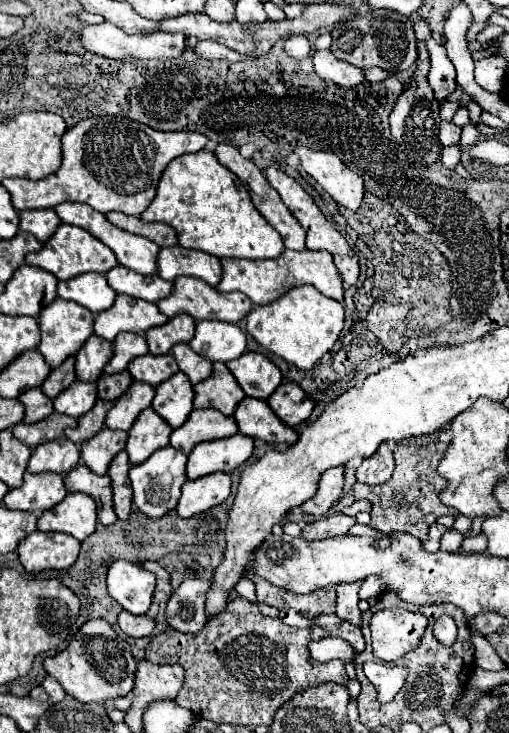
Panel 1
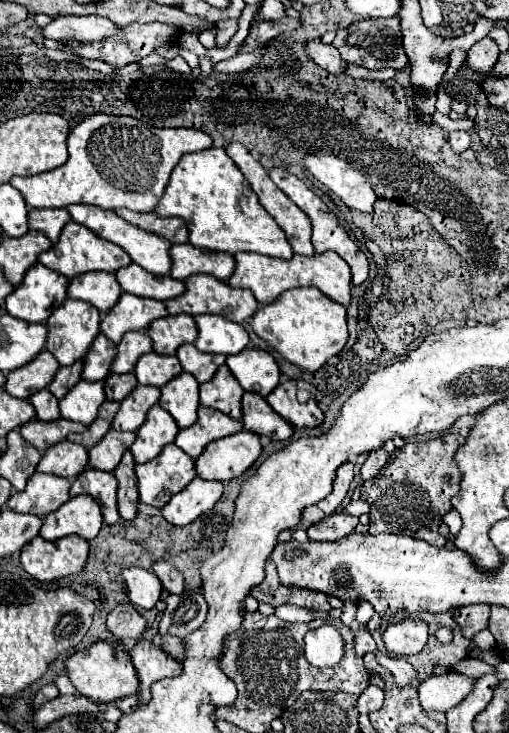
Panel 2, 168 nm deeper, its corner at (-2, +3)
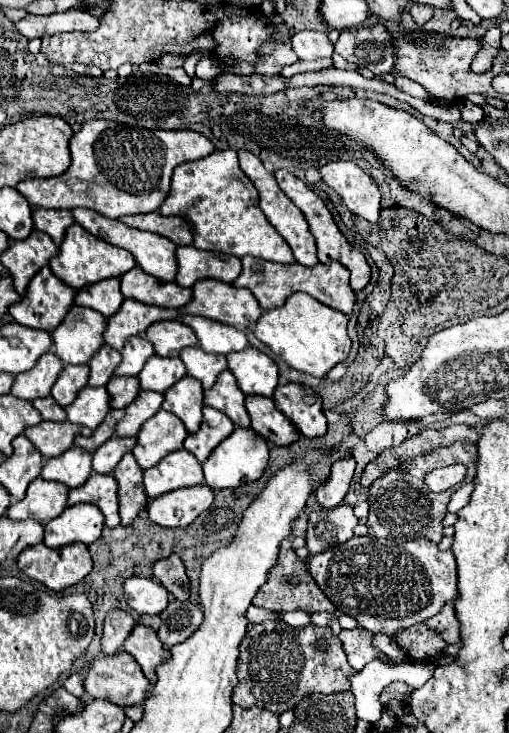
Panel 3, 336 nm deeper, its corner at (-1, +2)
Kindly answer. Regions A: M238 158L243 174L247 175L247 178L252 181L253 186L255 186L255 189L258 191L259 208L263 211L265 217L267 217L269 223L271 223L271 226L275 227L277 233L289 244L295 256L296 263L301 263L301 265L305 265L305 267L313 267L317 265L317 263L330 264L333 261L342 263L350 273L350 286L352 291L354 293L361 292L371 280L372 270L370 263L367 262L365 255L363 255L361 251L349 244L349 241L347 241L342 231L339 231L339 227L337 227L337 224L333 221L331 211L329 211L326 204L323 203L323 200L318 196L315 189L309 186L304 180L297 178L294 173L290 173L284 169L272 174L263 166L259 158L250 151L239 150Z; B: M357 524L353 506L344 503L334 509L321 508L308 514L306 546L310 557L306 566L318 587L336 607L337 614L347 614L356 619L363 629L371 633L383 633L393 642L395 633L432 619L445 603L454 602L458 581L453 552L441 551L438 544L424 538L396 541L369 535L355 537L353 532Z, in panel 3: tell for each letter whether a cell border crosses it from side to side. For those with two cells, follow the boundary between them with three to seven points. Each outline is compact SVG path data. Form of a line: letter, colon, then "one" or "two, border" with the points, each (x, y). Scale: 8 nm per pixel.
A: two, border (274, 174), (276, 183), (282, 192), (304, 217), (315, 241), (317, 257), (320, 262)
B: two, border (353, 536), (331, 548), (310, 555)

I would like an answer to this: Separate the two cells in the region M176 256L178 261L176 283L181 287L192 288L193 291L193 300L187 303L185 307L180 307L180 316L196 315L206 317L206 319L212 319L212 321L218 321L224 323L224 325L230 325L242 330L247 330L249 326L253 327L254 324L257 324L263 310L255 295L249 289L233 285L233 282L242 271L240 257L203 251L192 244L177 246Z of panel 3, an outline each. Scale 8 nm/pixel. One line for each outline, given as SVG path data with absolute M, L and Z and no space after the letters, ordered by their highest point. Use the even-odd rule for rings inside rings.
M192 244L177 246L176 256L176 283L185 288L192 288L195 282L202 279L215 279L233 284L242 271L240 257L203 251Z
M202 279L195 282L192 291L193 300L187 303L185 307L180 307L180 316L196 315L206 317L206 319L212 319L212 321L218 321L224 323L224 325L230 325L242 330L247 330L249 326L253 327L261 318L263 310L255 295L249 289L235 287L231 283L225 283L225 281Z

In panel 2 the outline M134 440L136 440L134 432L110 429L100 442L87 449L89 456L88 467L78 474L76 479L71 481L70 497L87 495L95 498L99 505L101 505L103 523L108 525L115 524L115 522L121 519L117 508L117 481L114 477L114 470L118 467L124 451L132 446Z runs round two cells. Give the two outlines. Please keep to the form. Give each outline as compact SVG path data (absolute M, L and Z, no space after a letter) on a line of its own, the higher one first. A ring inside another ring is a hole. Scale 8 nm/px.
M110 429L102 440L88 448L88 466L95 470L114 473L124 451L128 450L136 440L136 434L130 431Z
M87 467L71 481L70 497L87 495L101 505L103 523L111 525L121 519L117 508L117 481L112 472Z

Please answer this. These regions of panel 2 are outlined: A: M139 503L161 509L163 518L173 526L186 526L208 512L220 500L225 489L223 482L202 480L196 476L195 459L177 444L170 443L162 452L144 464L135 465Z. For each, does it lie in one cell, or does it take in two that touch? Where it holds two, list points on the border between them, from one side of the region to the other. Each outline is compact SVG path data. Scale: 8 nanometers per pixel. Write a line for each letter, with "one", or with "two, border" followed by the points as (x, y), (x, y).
A: two, border (196, 477), (178, 491), (161, 509)

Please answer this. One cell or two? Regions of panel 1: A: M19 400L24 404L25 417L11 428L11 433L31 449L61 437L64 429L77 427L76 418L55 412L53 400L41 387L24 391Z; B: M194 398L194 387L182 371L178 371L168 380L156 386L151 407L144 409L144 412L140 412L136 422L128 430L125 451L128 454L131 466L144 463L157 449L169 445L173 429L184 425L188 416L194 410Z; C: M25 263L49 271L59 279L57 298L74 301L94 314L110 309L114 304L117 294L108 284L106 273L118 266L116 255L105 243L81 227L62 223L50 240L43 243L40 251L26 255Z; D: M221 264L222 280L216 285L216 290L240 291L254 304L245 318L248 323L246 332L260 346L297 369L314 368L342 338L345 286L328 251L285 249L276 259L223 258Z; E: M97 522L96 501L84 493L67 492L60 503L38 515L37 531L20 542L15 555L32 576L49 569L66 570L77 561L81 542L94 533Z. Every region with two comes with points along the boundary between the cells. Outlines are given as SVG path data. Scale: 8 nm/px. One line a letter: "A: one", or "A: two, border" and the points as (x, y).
A: two, border (54, 412), (46, 418), (35, 422), (23, 422)
B: two, border (151, 407), (162, 417), (173, 428)
C: two, border (105, 274), (96, 271), (84, 272), (59, 281)
D: two, border (341, 303), (323, 294), (315, 286), (306, 283), (293, 286), (271, 302), (254, 305)
E: two, border (37, 531), (63, 532), (81, 541)

